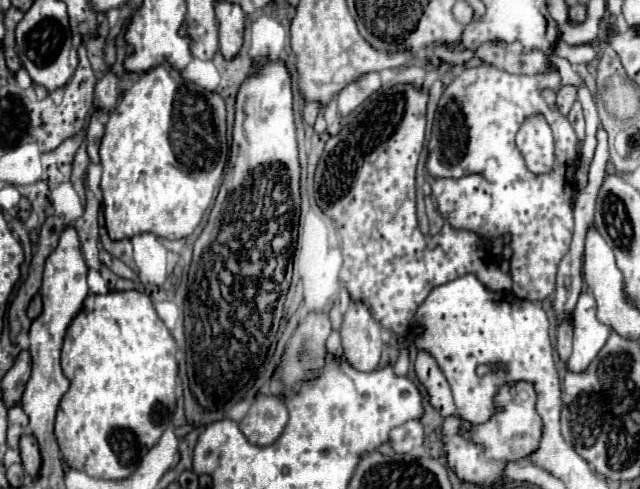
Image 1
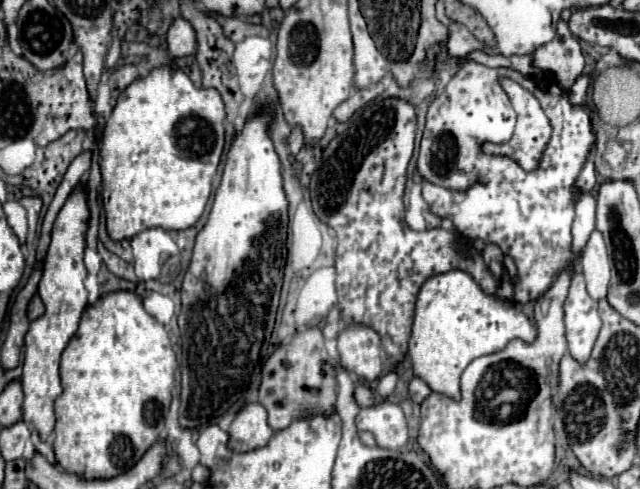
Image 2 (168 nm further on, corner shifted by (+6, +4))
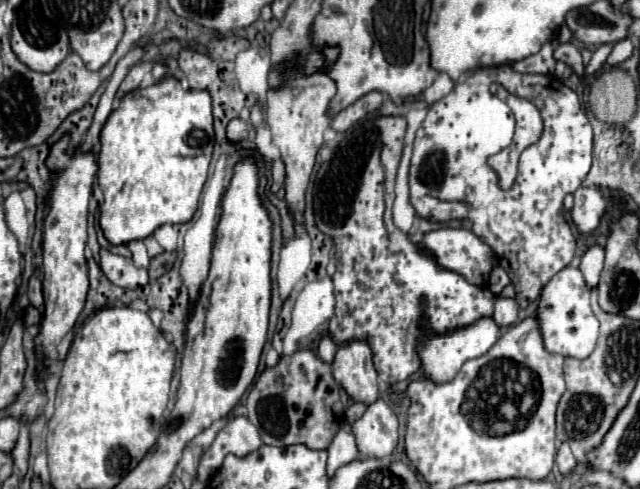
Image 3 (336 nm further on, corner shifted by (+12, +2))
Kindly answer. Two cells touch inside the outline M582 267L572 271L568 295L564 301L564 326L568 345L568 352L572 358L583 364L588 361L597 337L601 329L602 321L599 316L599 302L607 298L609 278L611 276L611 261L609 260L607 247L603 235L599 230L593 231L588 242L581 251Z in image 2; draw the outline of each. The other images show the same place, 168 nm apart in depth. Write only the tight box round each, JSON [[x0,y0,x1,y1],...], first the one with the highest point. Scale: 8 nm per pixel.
[[580,230,611,302],[563,270,603,363]]

